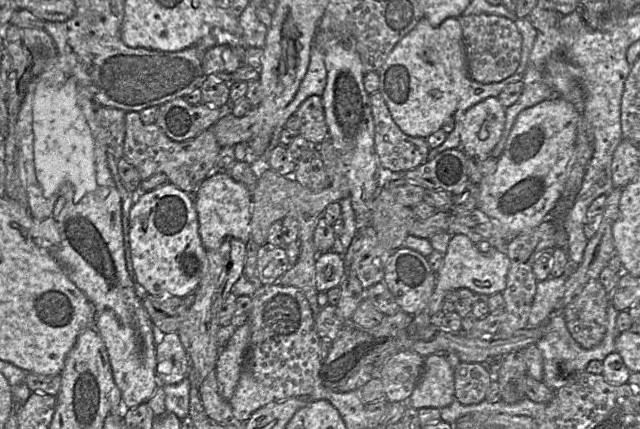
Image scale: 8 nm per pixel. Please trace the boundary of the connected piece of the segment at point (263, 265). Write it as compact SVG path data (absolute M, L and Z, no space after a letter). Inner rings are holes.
M267 243L260 246L257 259L257 277L260 284L277 283L289 268L285 247L274 247Z

